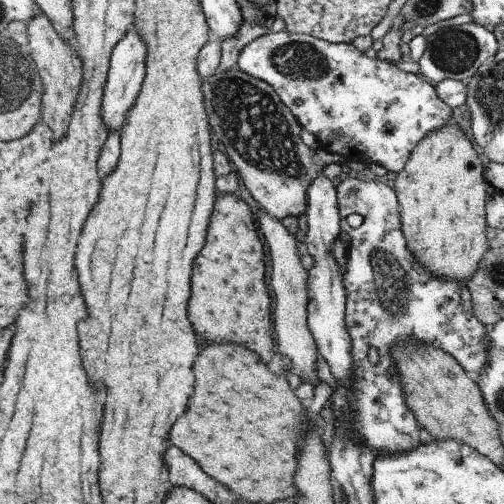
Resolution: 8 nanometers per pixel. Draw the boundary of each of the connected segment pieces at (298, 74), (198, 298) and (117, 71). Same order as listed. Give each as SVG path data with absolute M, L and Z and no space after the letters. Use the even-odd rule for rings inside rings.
M279 31L276 33L268 33L253 40L239 52L238 68L248 73L254 78L267 82L282 99L282 102L292 111L292 114L298 119L303 130L307 130L319 141L320 146L330 149L332 153L340 155L343 160L350 161L359 160L364 163L376 162L380 166L384 166L386 170L399 173L406 164L409 154L426 135L429 135L448 123L448 119L452 114L451 106L448 106L443 100L440 100L436 92L435 85L428 83L421 74L407 73L396 66L396 63L381 61L378 57L369 58L364 51L360 51L353 43L331 43L322 39L317 39L312 35L304 33L291 33L288 31Z
M222 193L216 198L214 212L210 216L206 244L194 262L188 318L194 330L206 340L236 340L256 352L264 362L270 362L278 353L274 348L270 302L264 246L258 237L252 212L246 202L238 200L235 193Z
M135 27L132 32L126 34L126 38L121 40L112 51L101 110L101 117L108 132L110 130L122 130L122 126L126 122L126 114L136 102L145 77L146 51L145 42L141 39Z

